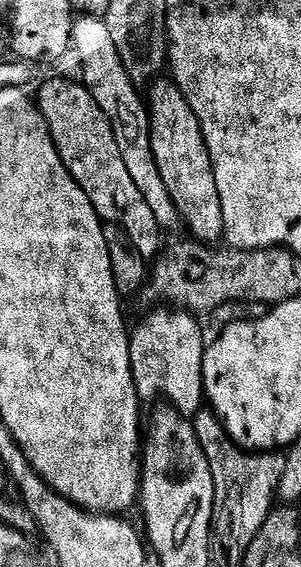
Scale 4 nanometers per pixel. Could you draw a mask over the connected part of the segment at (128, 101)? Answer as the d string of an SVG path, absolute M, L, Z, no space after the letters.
M80 16L75 19L72 32L71 49L76 50L80 57L80 70L84 73L82 77L83 85L88 87L89 92L98 100L98 108L106 112L106 116L112 125L114 140L118 140L118 152L122 152L122 161L126 163L126 169L130 171L130 177L138 187L138 192L142 192L142 200L146 200L150 212L154 212L154 220L158 220L161 231L181 229L182 221L178 208L174 200L170 200L170 192L166 189L166 184L162 181L162 172L158 172L158 160L154 160L154 148L152 147L152 130L148 126L148 108L142 94L136 91L136 86L132 83L133 75L122 64L122 56L118 54L118 48L114 48L114 40L110 36L110 28L106 28L103 17L100 16Z

